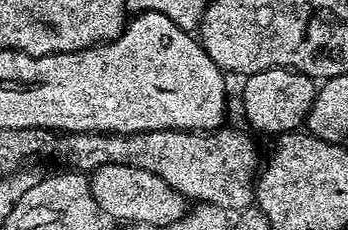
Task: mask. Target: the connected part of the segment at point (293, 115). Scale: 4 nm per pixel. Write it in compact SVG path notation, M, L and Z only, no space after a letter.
M272 67L254 75L246 75L242 83L245 84L241 87L241 107L245 110L246 121L250 123L248 126L254 132L266 131L270 137L298 130L309 118L309 110L318 89L318 84L308 75L286 67Z

